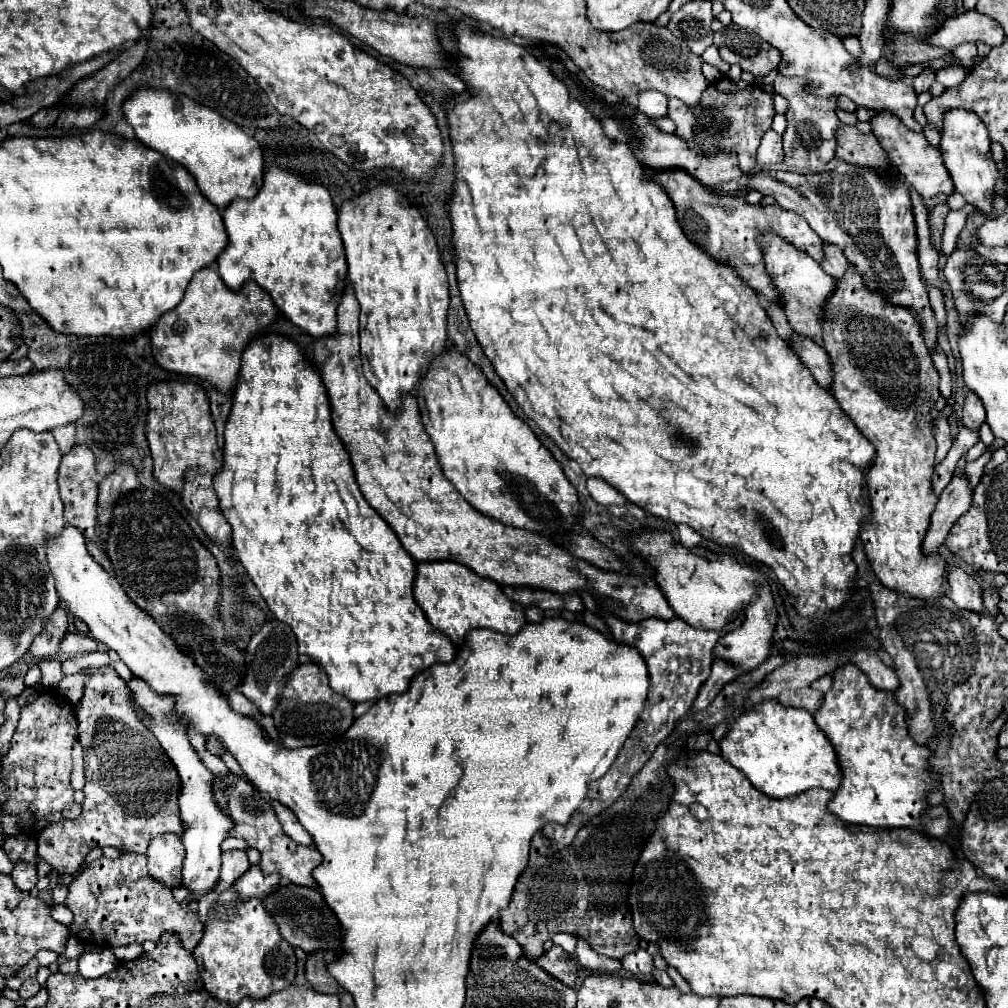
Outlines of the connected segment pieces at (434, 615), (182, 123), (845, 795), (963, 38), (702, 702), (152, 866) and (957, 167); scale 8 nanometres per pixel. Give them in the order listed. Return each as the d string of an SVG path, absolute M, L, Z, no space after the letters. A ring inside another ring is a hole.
M419 562L415 600L425 610L433 628L447 634L457 648L465 644L465 636L473 628L489 628L501 634L517 634L527 624L525 608L511 602L497 582L479 578L459 562Z
M137 90L123 104L125 120L133 126L135 136L151 150L161 152L165 158L181 164L197 182L199 192L219 210L229 206L235 198L253 198L263 184L263 152L255 138L249 138L237 124L221 118L215 110L207 106L197 106L181 94L165 94L165 90Z
M847 664L835 672L833 686L825 694L821 710L815 714L815 722L835 746L843 770L843 786L837 788L833 802L829 804L829 810L833 810L833 814L845 818L845 822L853 822L855 826L873 828L913 828L921 822L921 816L929 808L927 794L935 792L941 786L941 774L929 766L933 750L929 750L929 746L917 744L909 734L907 710L897 704L893 692L875 688L857 666Z
M971 10L945 22L945 26L925 42L943 46L947 50L963 42L983 42L993 48L1003 42L1003 28L993 18Z
M715 660L713 666L711 666L711 674L709 678L701 684L699 688L699 694L689 710L691 716L695 716L697 712L703 712L709 708L709 704L715 700L715 696L723 690L723 686L727 686L729 682L733 682L737 678L739 670L733 668L733 666L727 666L727 662L723 660Z
M163 834L153 838L147 850L149 874L163 886L177 888L181 884L183 856L185 856L185 848L181 846L181 838L173 834Z
M947 110L943 118L943 130L941 130L941 156L945 162L945 168L951 174L951 180L955 184L955 190L971 204L975 204L983 214L993 214L991 202L993 202L993 188L999 180L999 170L991 158L989 150L989 134L985 124L981 124L981 118L977 118L975 112L969 110Z

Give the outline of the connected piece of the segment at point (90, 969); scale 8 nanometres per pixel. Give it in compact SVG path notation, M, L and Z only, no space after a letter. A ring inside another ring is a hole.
M109 948L85 952L79 958L79 974L83 974L85 978L99 978L115 970L115 966L117 966L117 960Z

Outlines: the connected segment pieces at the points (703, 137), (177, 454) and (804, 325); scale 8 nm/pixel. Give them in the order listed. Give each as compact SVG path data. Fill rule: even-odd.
M725 78L709 84L701 106L695 110L689 110L683 102L677 102L677 98L669 100L669 118L677 124L675 134L679 138L685 138L685 142L689 142L689 146L697 146L697 150L735 150L741 170L755 168L755 154L763 134L771 128L773 114L775 108L769 92L739 90L737 84Z
M157 382L149 386L149 418L147 418L147 440L151 446L153 456L153 478L155 482L171 488L175 494L179 494L183 506L187 512L199 522L203 532L209 536L213 544L217 544L231 564L235 564L235 558L231 554L231 526L225 522L223 514L219 512L219 502L213 490L213 474L221 468L223 452L217 446L215 440L215 426L209 412L209 398L203 392L203 388L195 382Z
M767 234L765 238L761 238L761 244L765 248L765 264L767 264L769 276L773 278L777 288L783 290L781 302L783 302L783 310L785 310L793 330L801 336L813 338L819 346L823 346L823 320L825 320L823 306L825 306L827 298L831 294L835 294L837 280L833 276L829 276L813 258L787 246L785 240L777 238L775 234Z

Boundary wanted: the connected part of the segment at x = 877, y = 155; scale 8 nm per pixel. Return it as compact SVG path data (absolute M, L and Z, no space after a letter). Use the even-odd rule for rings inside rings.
M839 124L835 140L837 140L835 156L849 164L877 166L877 168L889 166L887 154L873 134L863 134L855 126Z

